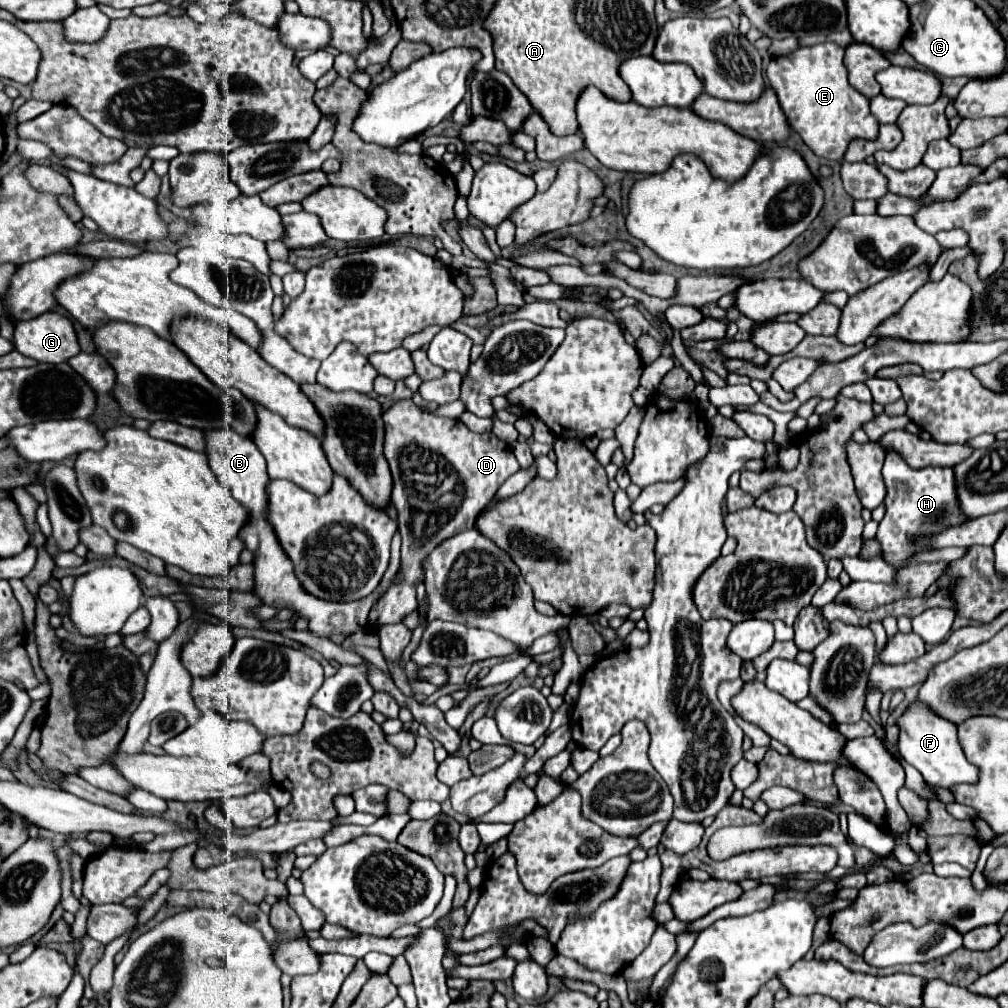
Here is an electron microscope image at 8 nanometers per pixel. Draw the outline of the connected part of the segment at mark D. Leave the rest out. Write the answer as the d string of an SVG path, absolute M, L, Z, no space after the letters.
M411 399L393 403L385 413L385 449L383 455L391 467L393 491L391 499L399 511L401 545L401 583L389 587L367 617L367 627L377 631L383 625L401 623L409 613L417 611L415 583L423 581L419 563L431 547L443 539L471 529L475 517L495 497L497 489L507 481L519 463L507 443L493 433L473 433L459 419L435 417L423 413Z

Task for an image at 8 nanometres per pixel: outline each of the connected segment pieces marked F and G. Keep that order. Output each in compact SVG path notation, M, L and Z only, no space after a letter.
M913 701L905 707L905 711L897 719L899 727L899 751L903 759L913 765L923 779L929 785L945 787L949 789L955 783L975 783L979 771L975 771L975 765L967 763L967 757L963 755L963 749L959 747L957 741L957 731L955 725L941 715L937 715L929 705Z
M43 313L15 325L15 349L39 363L63 363L81 349L73 321L59 313Z

